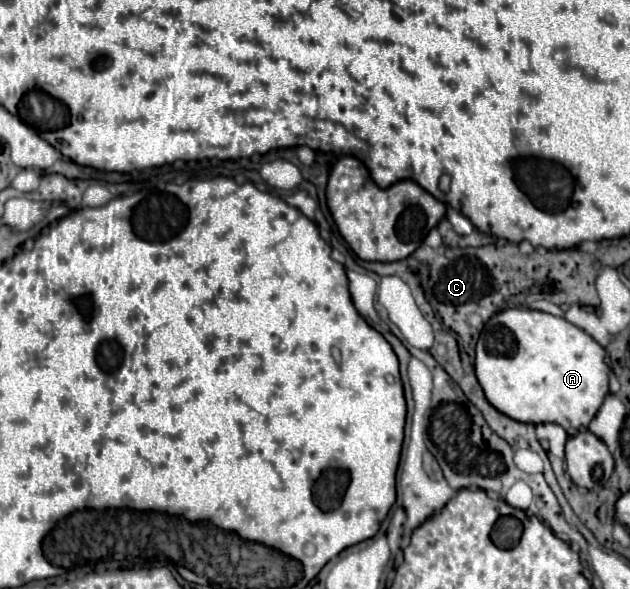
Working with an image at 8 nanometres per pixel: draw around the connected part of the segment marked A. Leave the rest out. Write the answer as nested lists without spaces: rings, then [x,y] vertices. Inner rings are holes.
[[[502,310],[492,316],[490,338],[484,340],[486,354],[476,354],[476,376],[492,406],[504,416],[524,424],[556,422],[568,434],[576,434],[580,428],[588,428],[590,420],[600,410],[610,388],[610,368],[604,362],[606,350],[582,328],[568,320],[542,312],[542,310]]]

